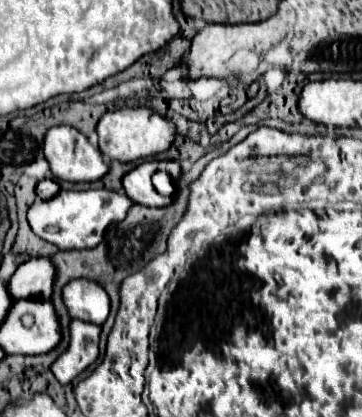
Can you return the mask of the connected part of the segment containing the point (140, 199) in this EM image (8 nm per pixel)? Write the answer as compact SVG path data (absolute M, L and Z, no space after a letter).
M152 160L136 166L122 178L122 186L126 190L126 196L140 206L166 206L170 204L168 196L162 196L154 186L152 186L152 174L164 170L168 174L180 174L180 164L172 160Z

